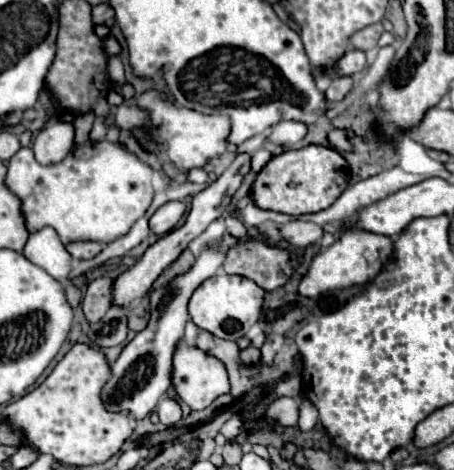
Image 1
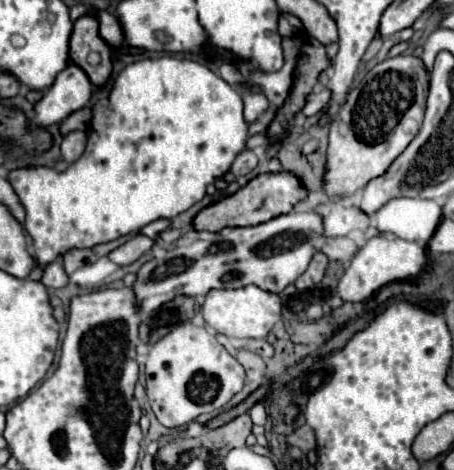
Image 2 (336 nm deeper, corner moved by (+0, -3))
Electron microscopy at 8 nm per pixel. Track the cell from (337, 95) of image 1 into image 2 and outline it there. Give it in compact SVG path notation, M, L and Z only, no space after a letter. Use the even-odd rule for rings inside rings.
M328 88L310 92L310 94L306 96L306 104L304 104L304 108L302 108L300 112L302 112L304 116L314 116L314 114L322 112L328 102L330 102L330 90L328 90Z

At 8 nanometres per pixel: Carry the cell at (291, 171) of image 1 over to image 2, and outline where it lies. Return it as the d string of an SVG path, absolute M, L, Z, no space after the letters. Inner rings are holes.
M278 172L278 174L260 174L254 180L250 180L244 188L240 188L236 194L206 206L196 214L192 220L194 230L202 232L220 232L222 228L236 228L236 226L256 226L262 222L268 222L276 216L292 212L292 206L306 198L306 188L302 188L302 182L290 174L290 172Z

